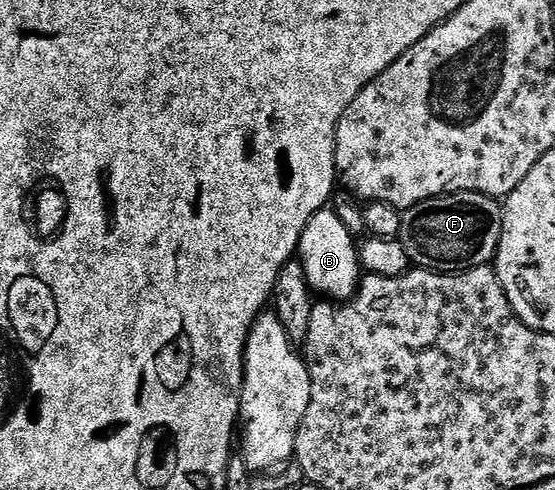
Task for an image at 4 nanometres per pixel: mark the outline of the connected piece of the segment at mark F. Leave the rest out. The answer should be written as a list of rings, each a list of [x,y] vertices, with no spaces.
[[[449,192],[444,196],[432,196],[401,213],[400,242],[407,250],[410,265],[426,268],[432,272],[466,272],[494,263],[497,247],[501,241],[502,205],[494,197],[478,192]]]

